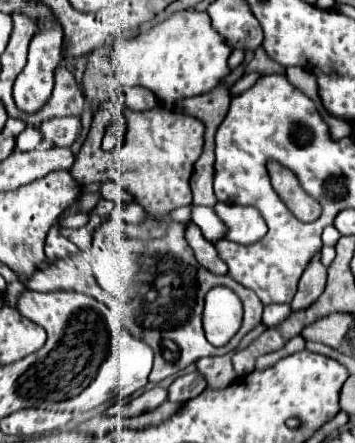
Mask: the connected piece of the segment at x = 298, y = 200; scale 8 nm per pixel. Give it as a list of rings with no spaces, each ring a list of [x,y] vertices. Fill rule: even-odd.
[[[270,161],[268,173],[272,179],[274,191],[278,193],[278,197],[298,220],[309,223],[320,217],[322,212],[320,204],[300,187],[300,183],[292,171]]]

